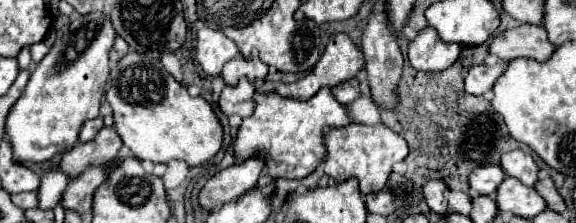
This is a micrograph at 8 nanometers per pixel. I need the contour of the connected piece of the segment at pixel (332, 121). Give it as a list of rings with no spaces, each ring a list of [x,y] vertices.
[[[321,88],[313,98],[301,102],[295,98],[283,98],[277,92],[257,92],[255,112],[239,126],[235,140],[235,156],[247,160],[251,156],[265,156],[269,174],[273,178],[305,178],[327,156],[325,132],[335,126],[351,124],[349,108],[335,100],[331,88]]]

